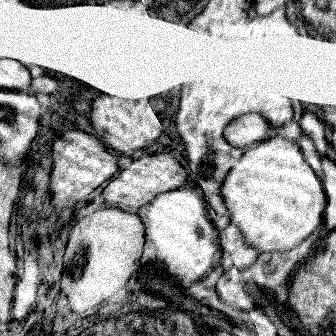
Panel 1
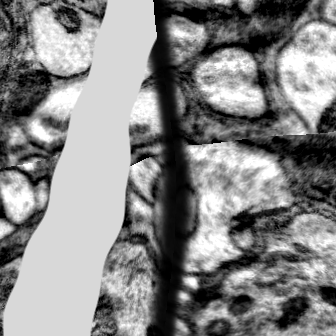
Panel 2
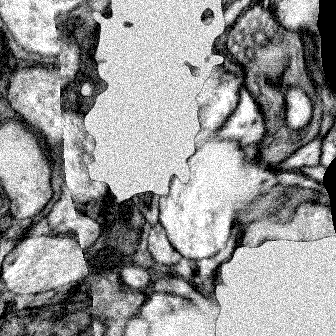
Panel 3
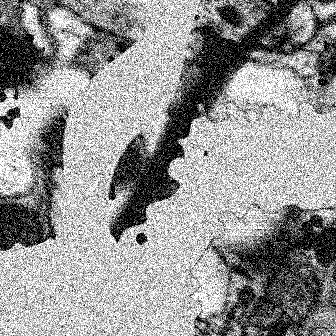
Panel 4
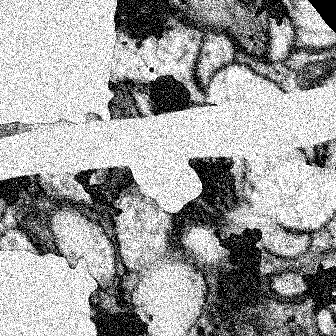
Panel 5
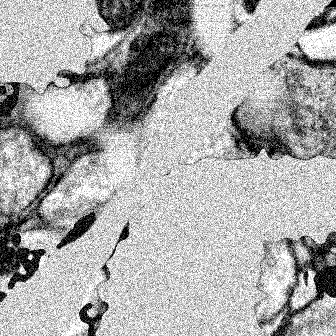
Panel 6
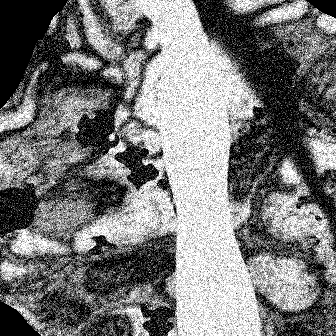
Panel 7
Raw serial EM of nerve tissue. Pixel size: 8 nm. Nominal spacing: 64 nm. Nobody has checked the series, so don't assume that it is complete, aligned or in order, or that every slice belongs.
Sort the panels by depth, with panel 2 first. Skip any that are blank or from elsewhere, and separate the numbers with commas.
2, 1, 6, 7, 4, 5, 3

